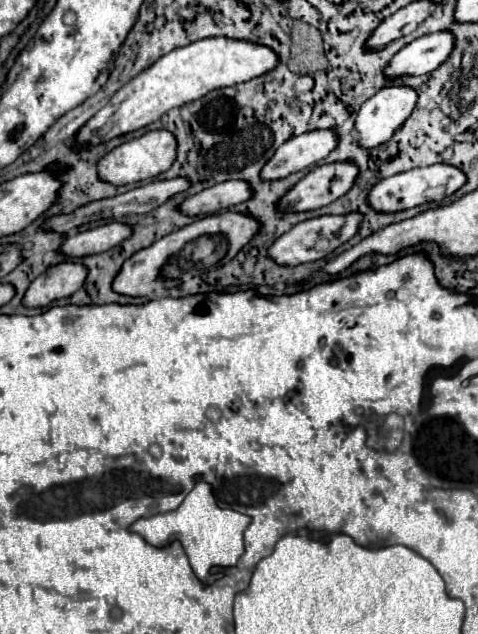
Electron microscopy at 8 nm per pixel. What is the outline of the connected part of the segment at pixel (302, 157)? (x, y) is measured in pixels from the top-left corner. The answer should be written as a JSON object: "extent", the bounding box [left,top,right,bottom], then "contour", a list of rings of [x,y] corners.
{"extent":[263,128,339,180],"contour":[[[333,128],[311,130],[307,134],[295,136],[277,148],[275,156],[263,168],[263,178],[279,180],[279,178],[287,178],[293,172],[315,166],[329,156],[329,152],[337,146],[337,142],[339,136]]]}

